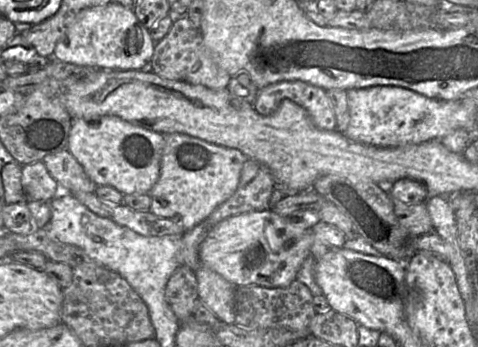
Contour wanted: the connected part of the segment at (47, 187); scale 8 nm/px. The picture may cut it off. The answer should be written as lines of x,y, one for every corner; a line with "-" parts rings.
43,161
22,166
22,186
27,200
37,201
50,201
61,189

